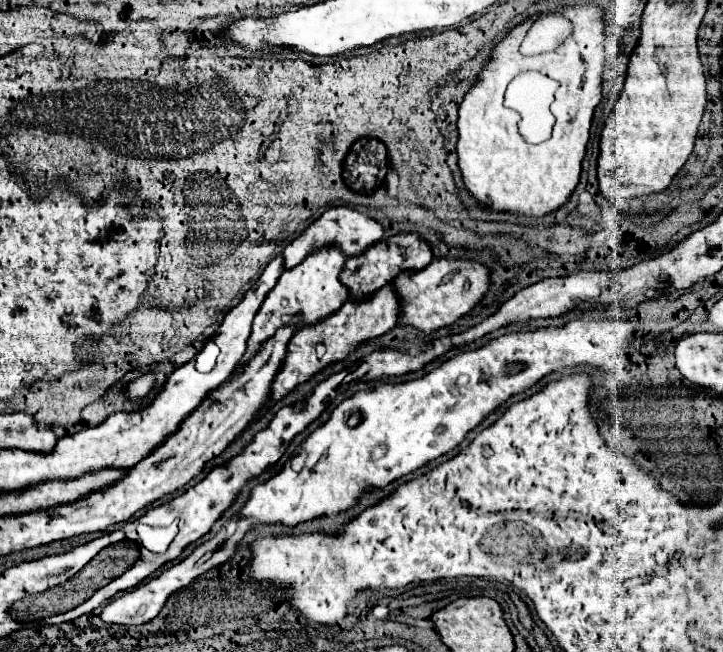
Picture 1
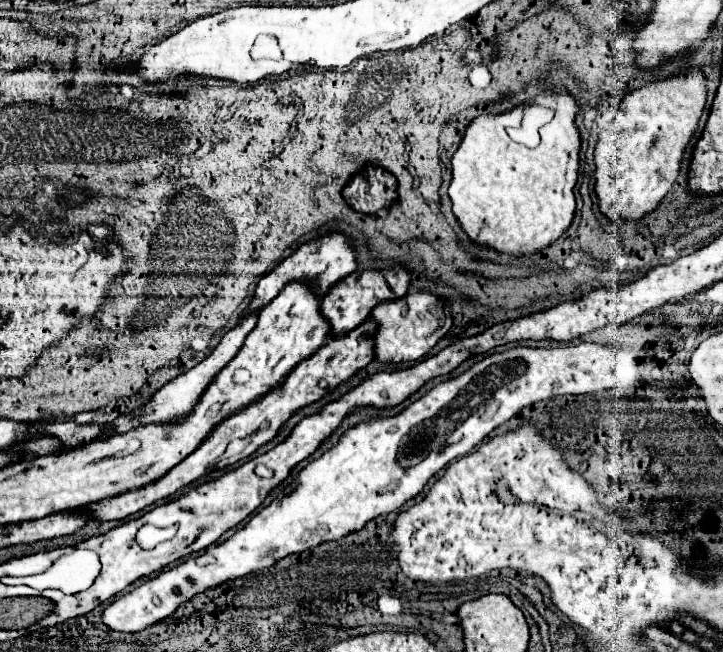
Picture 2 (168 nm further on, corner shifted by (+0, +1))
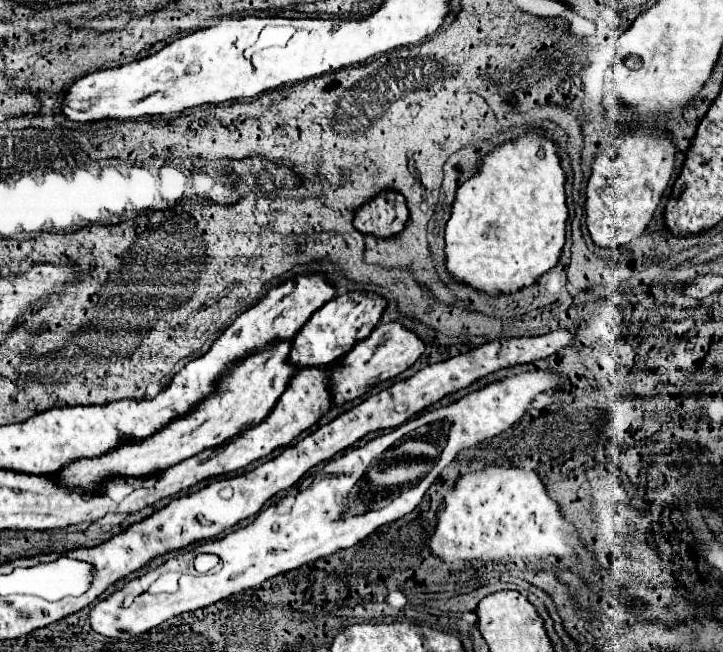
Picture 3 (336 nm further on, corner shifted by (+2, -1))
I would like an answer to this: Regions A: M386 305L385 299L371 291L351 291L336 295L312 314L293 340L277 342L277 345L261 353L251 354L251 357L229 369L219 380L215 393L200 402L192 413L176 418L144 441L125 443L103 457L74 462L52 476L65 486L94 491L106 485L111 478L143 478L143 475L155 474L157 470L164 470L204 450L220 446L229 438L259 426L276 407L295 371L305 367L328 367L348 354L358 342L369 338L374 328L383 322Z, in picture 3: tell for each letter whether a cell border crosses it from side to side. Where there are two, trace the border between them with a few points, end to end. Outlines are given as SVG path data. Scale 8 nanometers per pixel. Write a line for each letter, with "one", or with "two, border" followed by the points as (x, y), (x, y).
A: two, border (291, 341), (287, 361), (295, 370)

